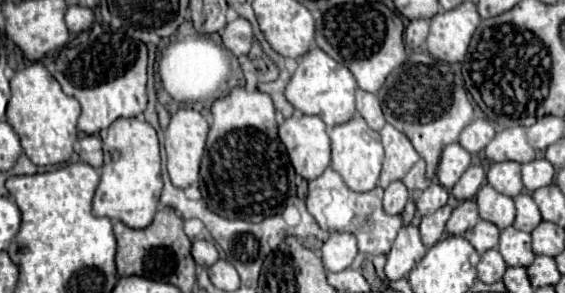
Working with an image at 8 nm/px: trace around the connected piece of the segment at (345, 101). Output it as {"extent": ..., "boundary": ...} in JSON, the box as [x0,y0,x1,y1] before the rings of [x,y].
{"extent":[286,47,356,137],"boundary":[[[312,47],[310,53],[306,53],[296,73],[292,75],[290,83],[286,85],[286,99],[302,113],[306,115],[318,115],[326,123],[326,133],[330,137],[330,129],[334,125],[346,123],[354,117],[354,91],[356,91],[356,79],[354,75],[340,63],[336,63],[332,57],[328,57],[320,47]]]}

